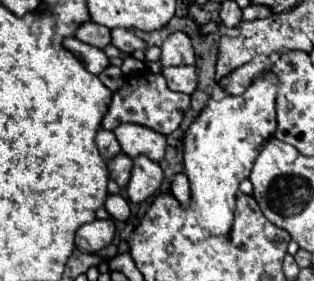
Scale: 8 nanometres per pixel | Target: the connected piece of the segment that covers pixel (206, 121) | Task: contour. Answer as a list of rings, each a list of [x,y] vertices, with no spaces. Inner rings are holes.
[[[263,74],[241,96],[209,100],[183,136],[183,164],[191,184],[191,200],[199,212],[201,226],[209,228],[211,234],[227,234],[231,228],[241,180],[249,178],[257,154],[277,130],[275,98],[277,90],[269,76]]]

